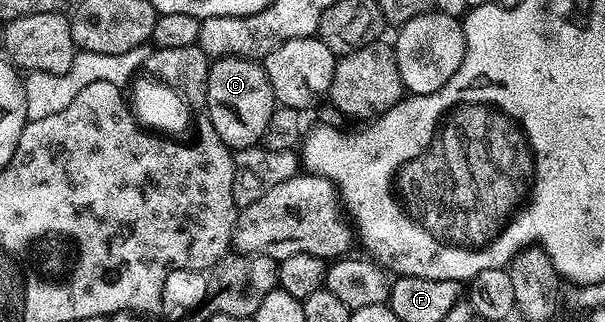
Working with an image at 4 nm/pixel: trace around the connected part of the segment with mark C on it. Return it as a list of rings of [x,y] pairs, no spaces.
[[[220,56],[212,63],[207,83],[205,119],[213,122],[217,138],[221,138],[227,148],[256,147],[262,141],[265,126],[269,126],[269,118],[273,118],[276,107],[273,86],[269,86],[269,78],[260,61],[240,56]]]

